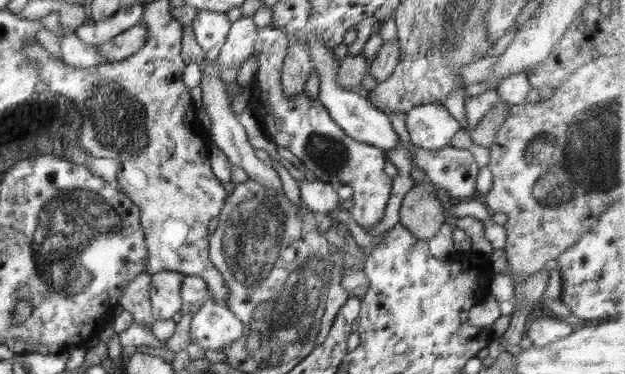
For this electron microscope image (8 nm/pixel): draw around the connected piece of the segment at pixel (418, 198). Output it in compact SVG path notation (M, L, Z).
M426 181L418 183L403 197L400 212L401 226L408 228L417 238L431 240L445 222L445 206L436 193L429 192Z

